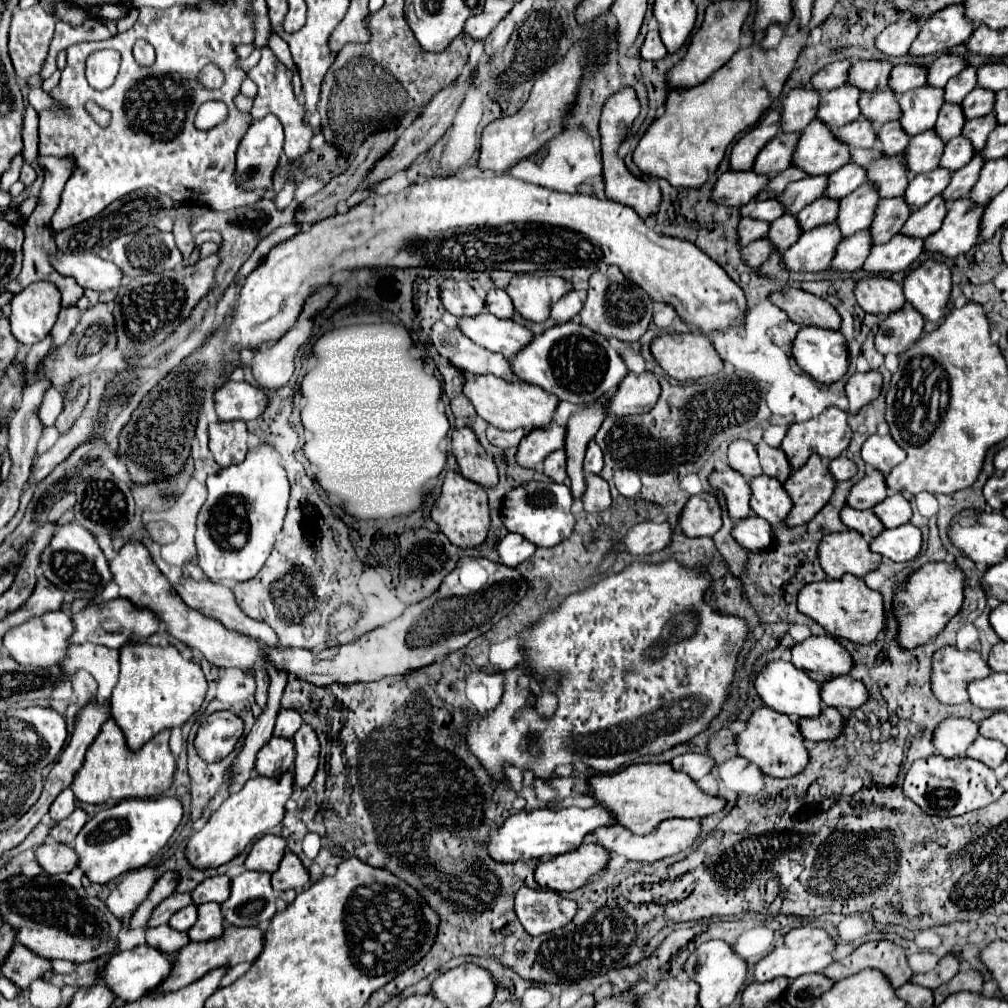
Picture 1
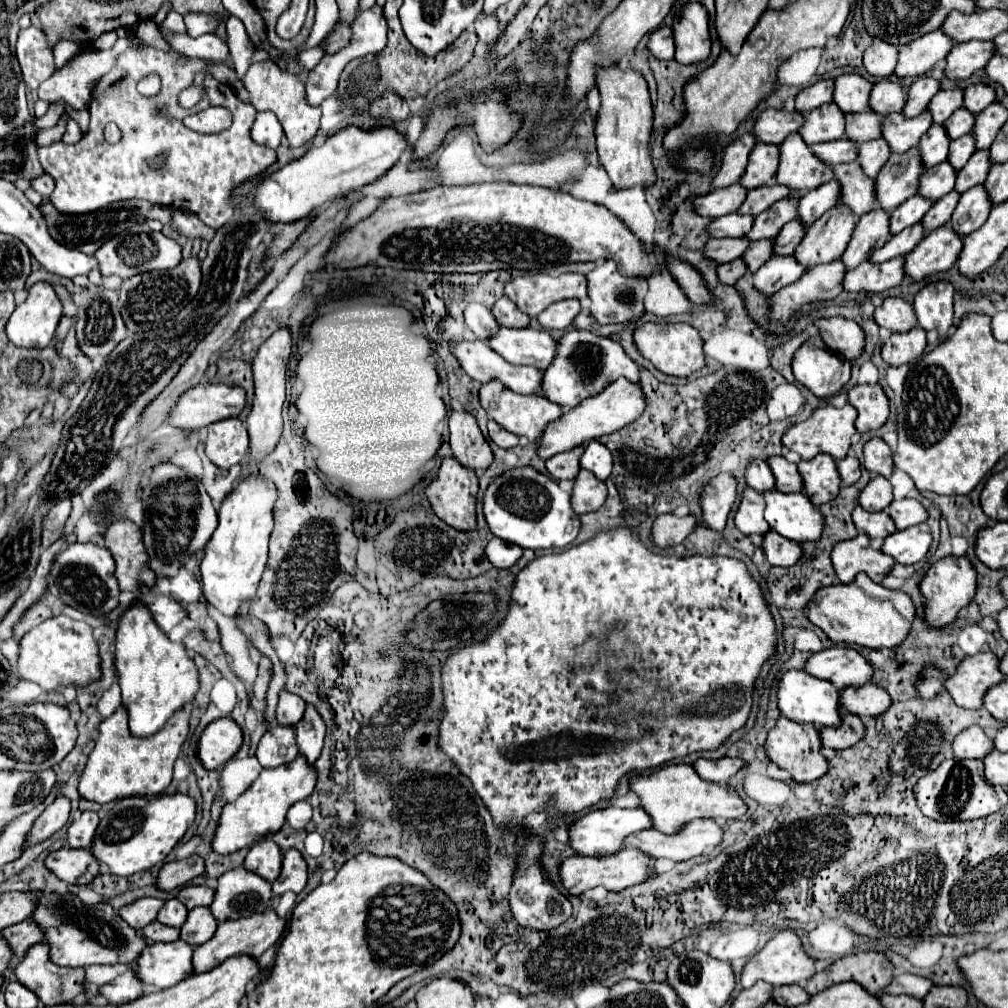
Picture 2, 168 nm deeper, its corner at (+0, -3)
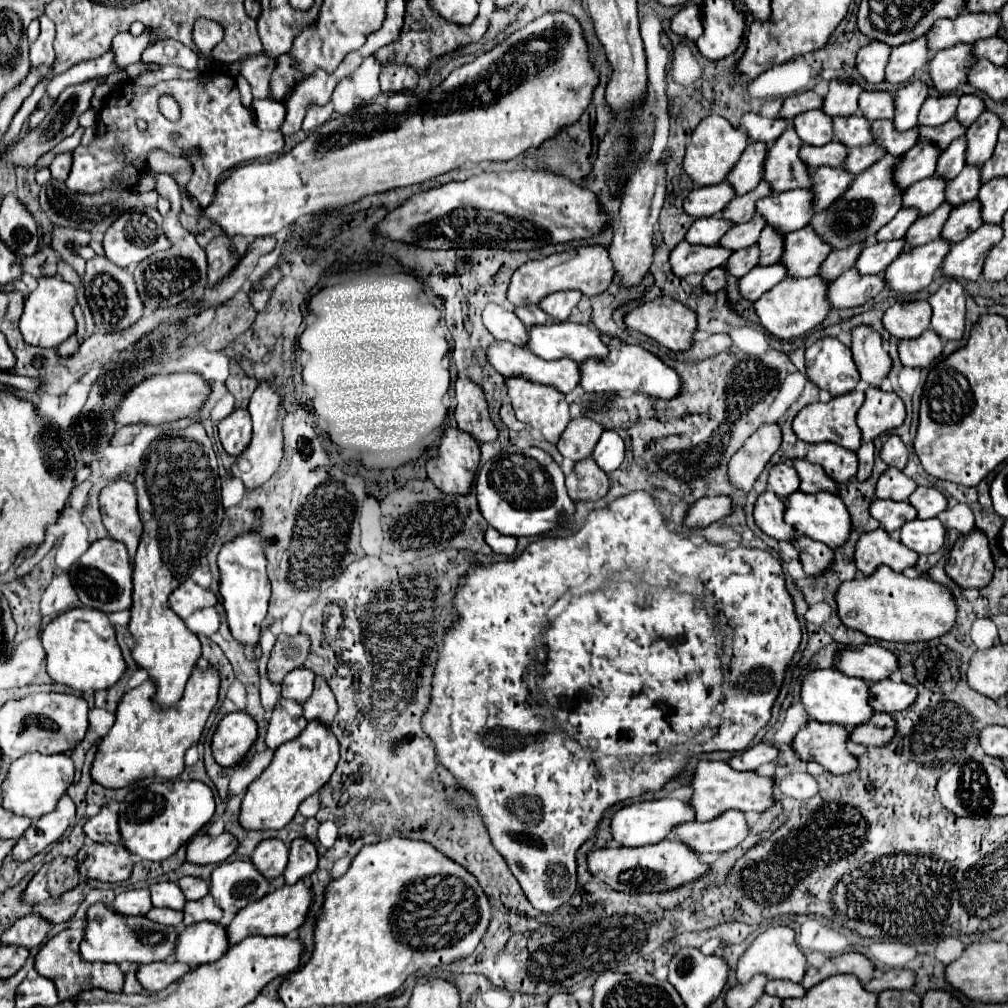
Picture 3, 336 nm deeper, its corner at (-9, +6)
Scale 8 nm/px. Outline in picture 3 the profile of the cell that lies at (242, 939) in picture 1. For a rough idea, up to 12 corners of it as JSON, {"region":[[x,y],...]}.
{"region":[[282,886],[226,926],[230,946],[248,936],[288,936],[312,892]]}

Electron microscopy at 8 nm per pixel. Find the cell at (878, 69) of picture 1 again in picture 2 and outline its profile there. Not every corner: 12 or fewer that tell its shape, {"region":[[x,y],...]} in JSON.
{"region":[[855,73],[835,79],[833,101],[847,113],[869,103],[871,83]]}

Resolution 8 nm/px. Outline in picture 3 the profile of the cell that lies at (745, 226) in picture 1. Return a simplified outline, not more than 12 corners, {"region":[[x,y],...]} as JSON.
{"region":[[680,242],[672,272],[680,278],[724,266],[732,250]]}

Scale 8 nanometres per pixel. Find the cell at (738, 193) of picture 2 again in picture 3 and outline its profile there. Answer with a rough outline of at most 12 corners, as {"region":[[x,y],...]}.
{"region":[[730,182],[694,188],[684,210],[720,214],[734,196]]}

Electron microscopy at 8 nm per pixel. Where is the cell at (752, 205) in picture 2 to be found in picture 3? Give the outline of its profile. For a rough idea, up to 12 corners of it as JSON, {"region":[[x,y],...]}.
{"region":[[770,186],[736,196],[722,216],[740,224],[756,214],[756,202],[770,196]]}

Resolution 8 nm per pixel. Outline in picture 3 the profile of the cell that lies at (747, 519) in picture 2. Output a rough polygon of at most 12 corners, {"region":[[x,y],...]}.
{"region":[[770,490],[758,496],[754,520],[764,534],[792,540],[784,500]]}

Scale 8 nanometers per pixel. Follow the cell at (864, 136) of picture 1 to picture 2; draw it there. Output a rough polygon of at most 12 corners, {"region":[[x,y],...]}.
{"region":[[849,139],[817,143],[813,155],[827,165],[853,163],[857,145]]}

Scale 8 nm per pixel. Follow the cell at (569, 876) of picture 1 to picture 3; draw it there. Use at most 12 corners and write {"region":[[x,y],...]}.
{"region":[[678,840],[588,852],[618,892],[664,892],[708,872]]}

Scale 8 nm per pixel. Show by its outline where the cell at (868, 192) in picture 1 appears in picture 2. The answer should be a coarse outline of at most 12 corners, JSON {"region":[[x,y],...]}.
{"region":[[833,207],[805,229],[793,257],[807,271],[841,257],[853,213]]}

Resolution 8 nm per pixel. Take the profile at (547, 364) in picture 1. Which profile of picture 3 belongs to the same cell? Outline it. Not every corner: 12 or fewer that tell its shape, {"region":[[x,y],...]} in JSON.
{"region":[[608,336],[606,360],[580,364],[588,394],[674,398],[678,374],[652,352]]}

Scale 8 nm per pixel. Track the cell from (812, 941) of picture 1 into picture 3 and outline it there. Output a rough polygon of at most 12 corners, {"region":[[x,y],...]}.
{"region":[[790,926],[762,932],[738,960],[736,978],[754,974],[802,982],[806,956]]}

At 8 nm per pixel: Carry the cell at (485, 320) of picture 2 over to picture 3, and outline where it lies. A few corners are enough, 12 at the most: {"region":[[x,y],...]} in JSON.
{"region":[[490,304],[482,322],[496,340],[526,344],[526,326],[512,310]]}

